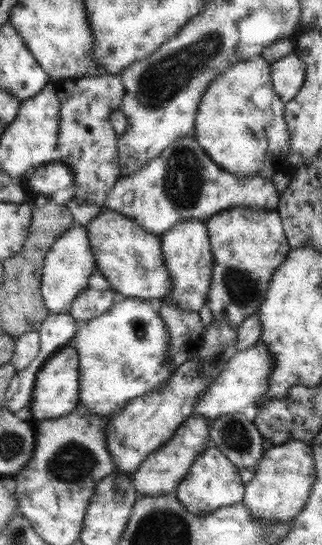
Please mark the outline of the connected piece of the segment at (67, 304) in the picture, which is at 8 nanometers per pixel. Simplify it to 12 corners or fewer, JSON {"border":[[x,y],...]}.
{"border":[[73,222],[44,258],[40,293],[68,314],[95,266],[86,227]]}

